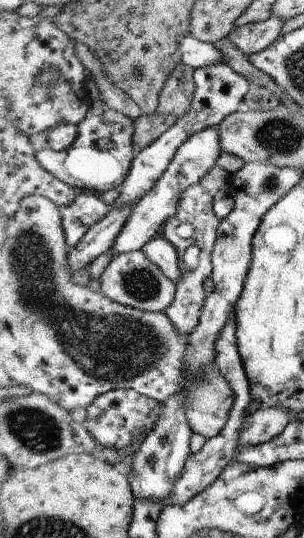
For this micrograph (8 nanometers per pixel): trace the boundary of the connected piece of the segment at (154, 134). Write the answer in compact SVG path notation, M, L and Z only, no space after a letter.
M152 114L140 117L135 122L135 151L145 151L155 141L159 141L169 129L173 129L177 122L178 117L175 115Z

